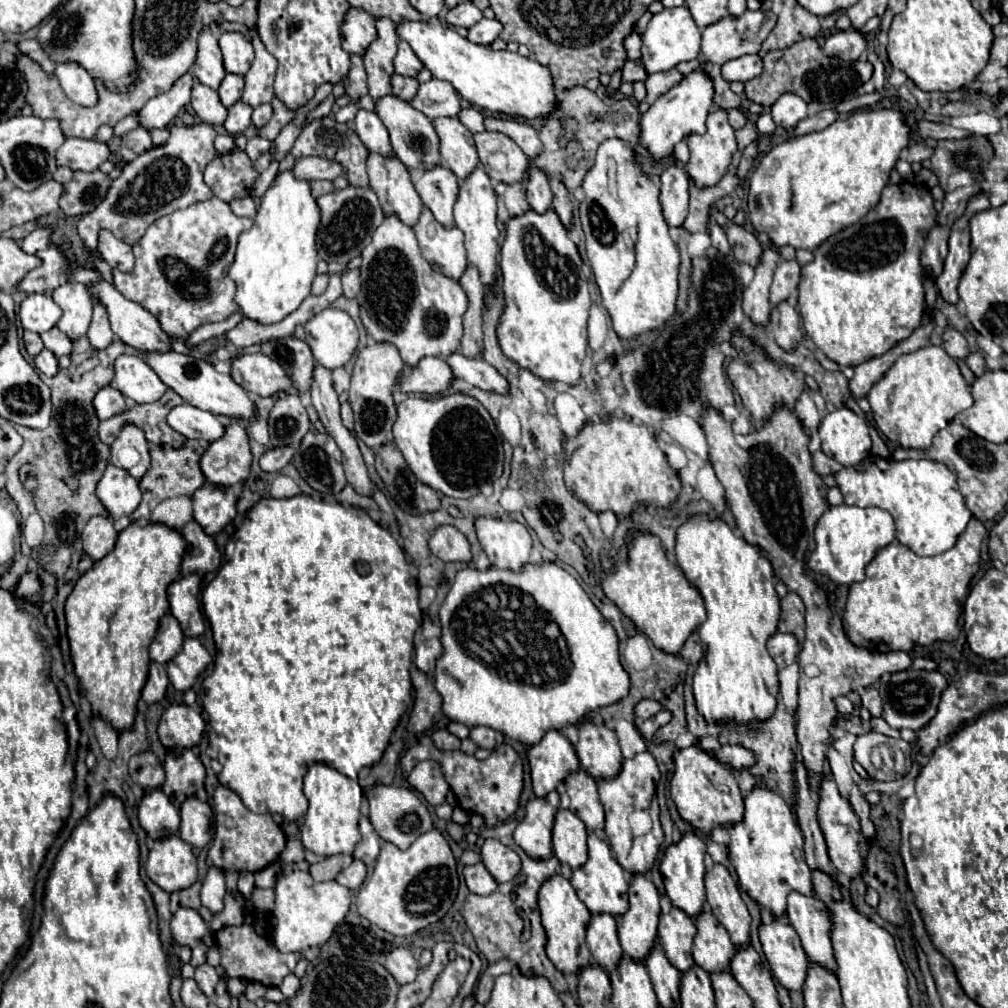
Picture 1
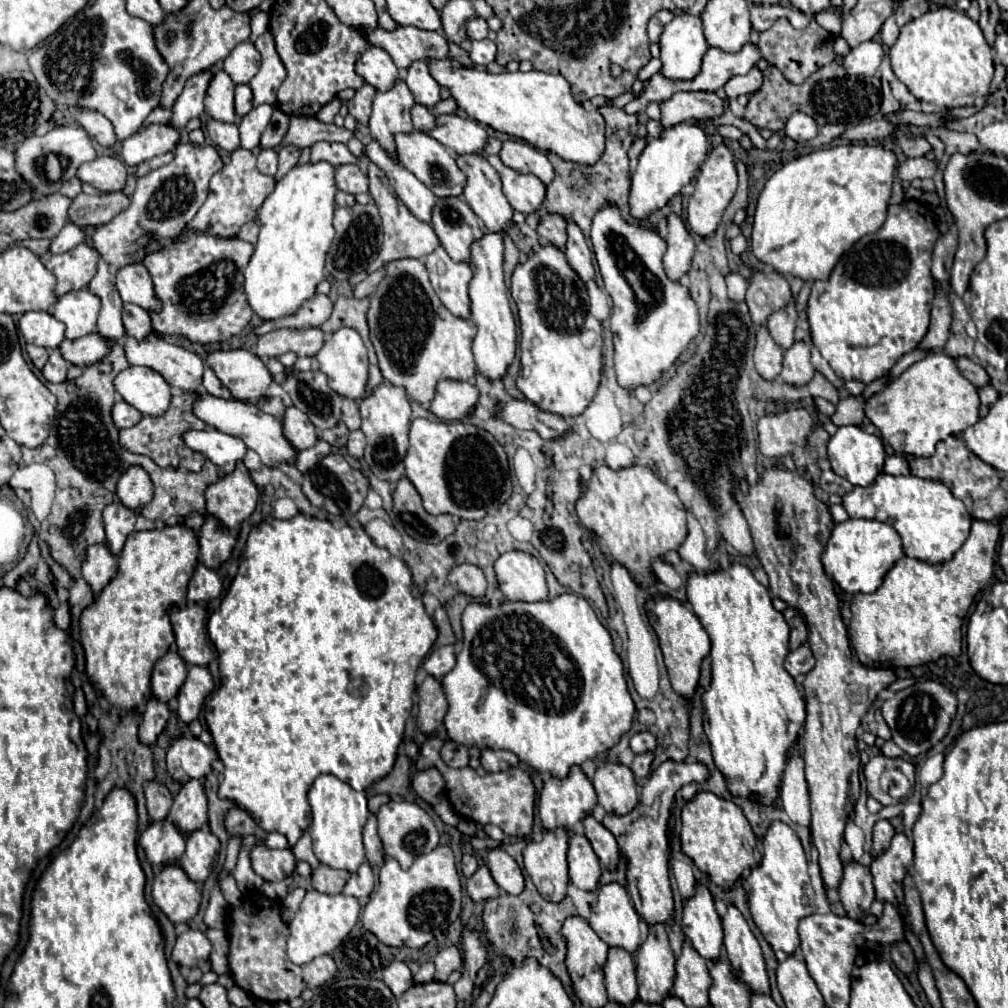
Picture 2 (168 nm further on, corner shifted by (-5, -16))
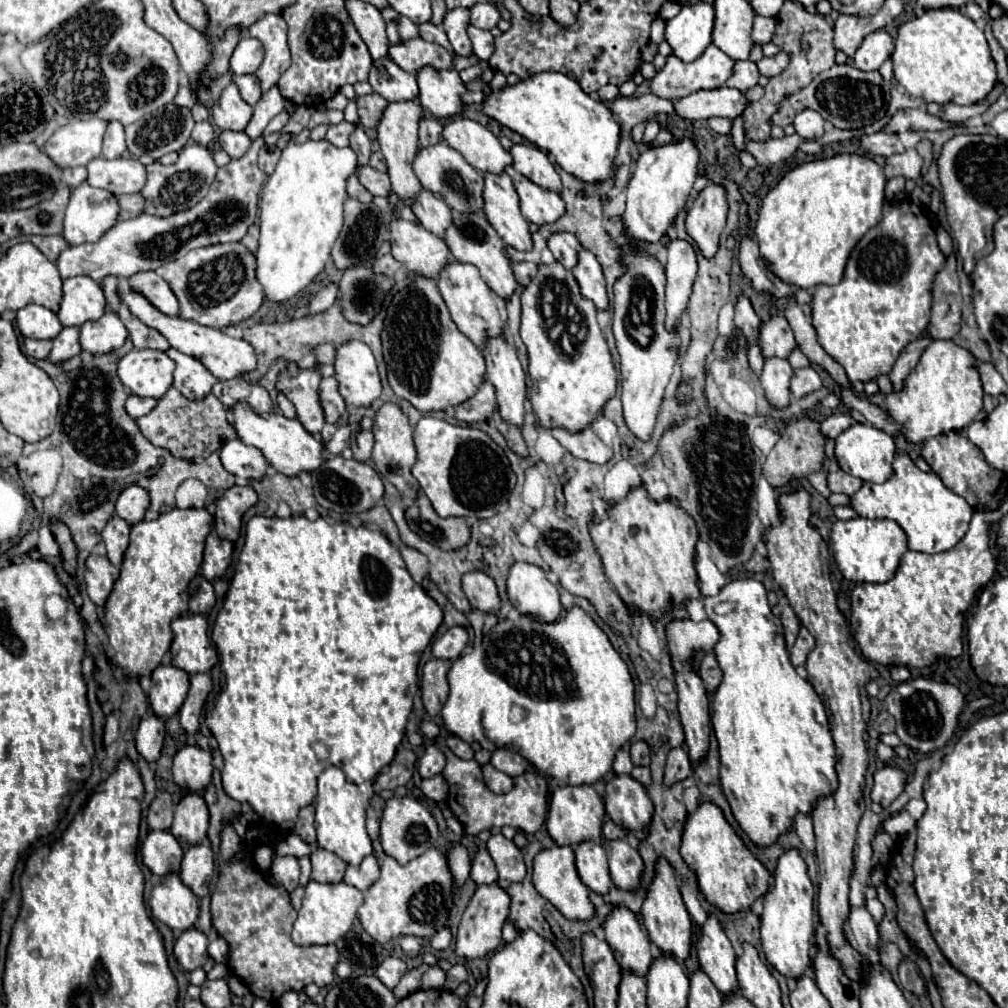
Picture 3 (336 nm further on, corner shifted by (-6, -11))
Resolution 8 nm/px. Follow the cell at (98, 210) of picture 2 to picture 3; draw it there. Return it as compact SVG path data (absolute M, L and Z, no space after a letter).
M131 193L131 195L115 195L117 203L119 203L119 215L117 219L133 219L137 215L143 213L143 197L141 193Z

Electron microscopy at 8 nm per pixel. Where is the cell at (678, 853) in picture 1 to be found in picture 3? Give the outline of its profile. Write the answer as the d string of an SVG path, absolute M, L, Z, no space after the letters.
M709 915L707 921L697 927L695 947L699 955L699 965L711 977L715 987L723 995L737 991L735 951L715 915Z

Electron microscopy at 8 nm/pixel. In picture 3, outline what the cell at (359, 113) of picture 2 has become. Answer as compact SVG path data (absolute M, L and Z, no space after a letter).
M377 93L357 97L355 103L357 103L357 111L359 111L359 119L363 127L375 127L379 123L383 109L387 107L387 101Z

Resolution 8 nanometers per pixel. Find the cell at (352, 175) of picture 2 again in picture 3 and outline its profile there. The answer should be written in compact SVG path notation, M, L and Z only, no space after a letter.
M363 165L363 167L359 167L359 169L357 169L357 177L359 177L359 183L361 183L371 195L387 197L387 193L391 191L389 175L387 175L387 173L379 173L379 171L375 171L371 165Z

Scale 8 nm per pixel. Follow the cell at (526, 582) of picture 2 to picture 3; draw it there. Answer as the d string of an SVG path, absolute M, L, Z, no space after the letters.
M517 561L507 575L507 595L513 607L541 621L555 621L561 615L557 587L547 579L545 571L533 563Z

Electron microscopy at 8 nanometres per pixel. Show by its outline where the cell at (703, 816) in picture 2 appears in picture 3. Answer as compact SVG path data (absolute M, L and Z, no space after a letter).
M705 801L685 821L681 835L681 857L695 871L697 883L705 897L725 913L749 909L769 887L769 871L749 851L735 829L727 823L719 805Z

